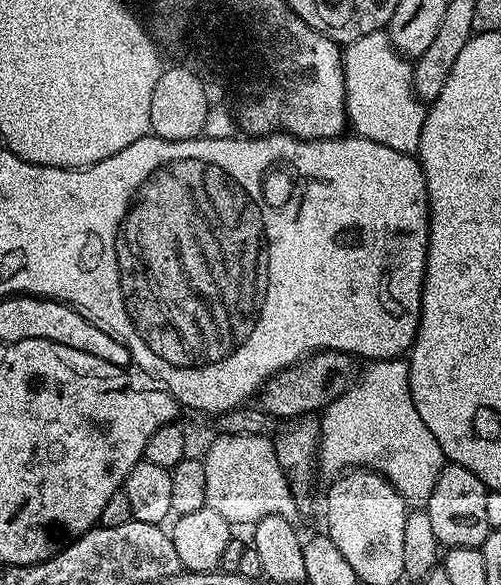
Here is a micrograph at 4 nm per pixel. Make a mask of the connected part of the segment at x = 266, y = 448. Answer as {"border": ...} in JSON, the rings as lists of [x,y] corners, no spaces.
{"border":[[[218,434],[203,453],[207,507],[216,510],[233,527],[254,526],[266,516],[280,515],[298,526],[301,513],[290,480],[277,459],[274,440],[257,434]]]}

